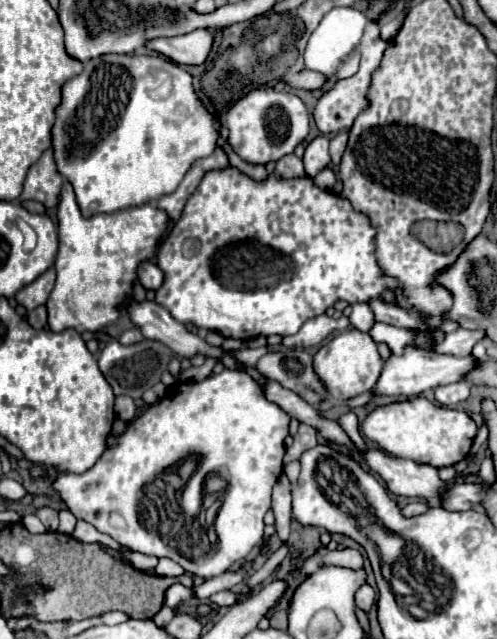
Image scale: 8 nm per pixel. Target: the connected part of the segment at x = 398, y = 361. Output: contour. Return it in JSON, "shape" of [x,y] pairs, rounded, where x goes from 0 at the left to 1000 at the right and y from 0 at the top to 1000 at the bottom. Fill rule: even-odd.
{"shape":[[[815,543],[807,556],[787,552],[783,562],[771,571],[767,590],[755,599],[755,606],[746,609],[746,615],[755,621],[763,618],[815,618],[815,621],[843,621],[851,612],[859,609],[875,609],[887,603],[903,603],[915,599],[924,593],[932,593],[932,581],[940,581],[940,574],[948,574],[948,559],[911,559],[911,556],[883,556],[871,549],[851,549],[839,543]]]}

